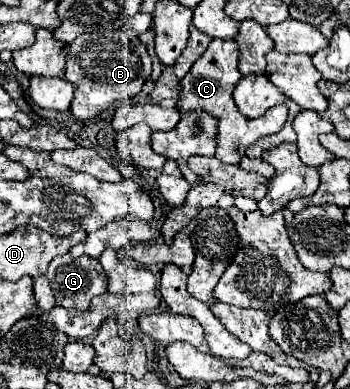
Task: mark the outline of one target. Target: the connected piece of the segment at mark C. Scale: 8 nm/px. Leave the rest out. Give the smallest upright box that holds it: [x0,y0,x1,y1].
[178,38,288,164]

